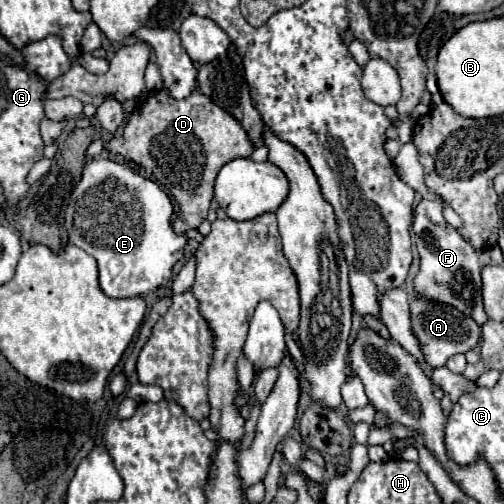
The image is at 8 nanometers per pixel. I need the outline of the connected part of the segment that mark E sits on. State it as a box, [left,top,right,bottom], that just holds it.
[64,158,188,298]

